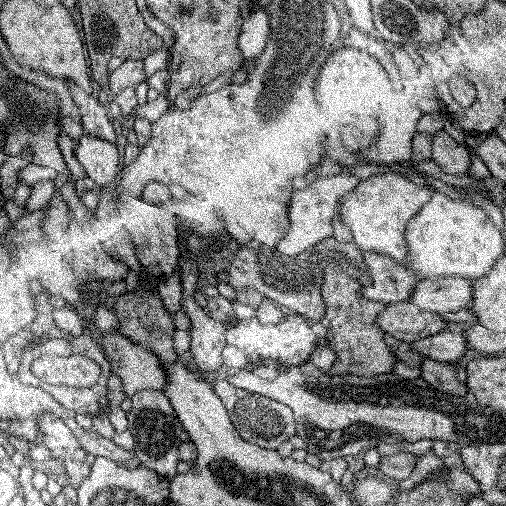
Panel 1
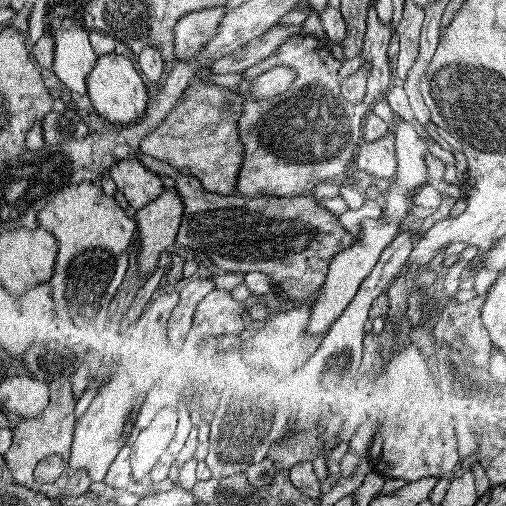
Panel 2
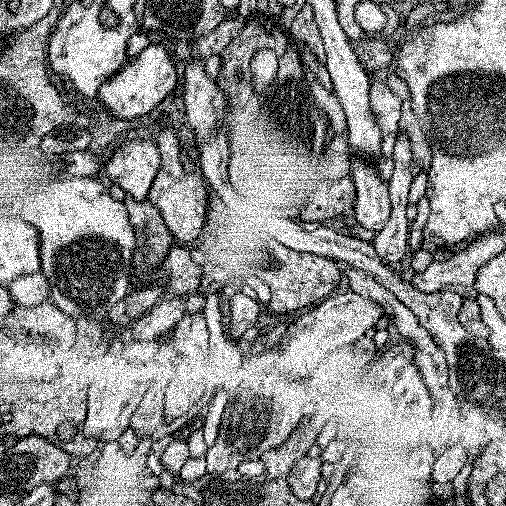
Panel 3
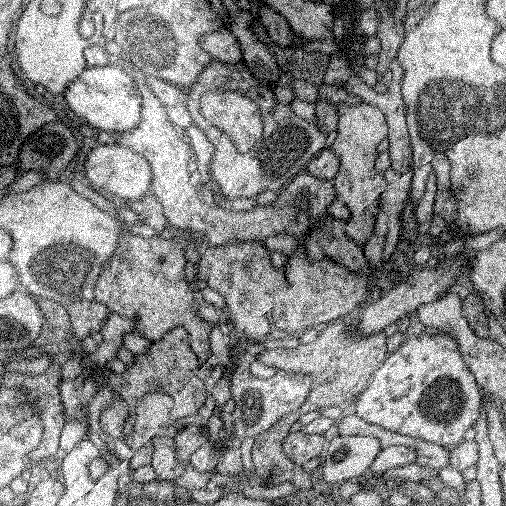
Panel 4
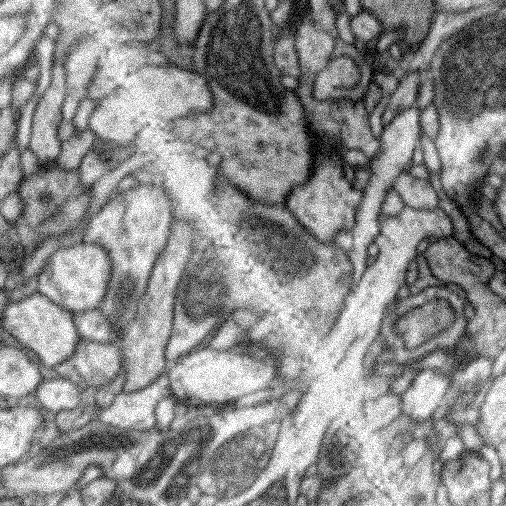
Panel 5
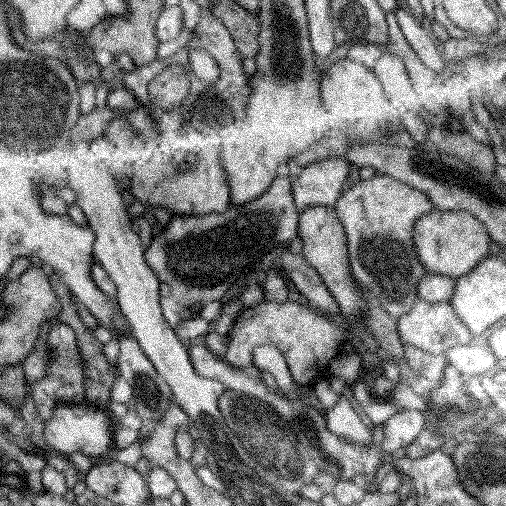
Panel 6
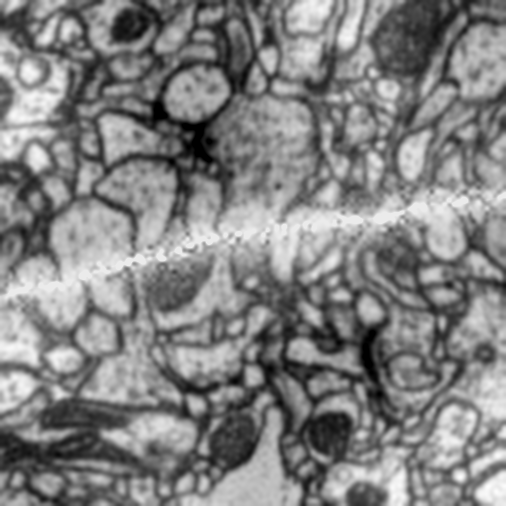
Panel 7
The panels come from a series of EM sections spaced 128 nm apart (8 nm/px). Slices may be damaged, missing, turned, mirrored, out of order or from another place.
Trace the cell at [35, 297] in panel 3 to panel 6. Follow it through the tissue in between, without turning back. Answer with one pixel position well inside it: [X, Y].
[438, 288]

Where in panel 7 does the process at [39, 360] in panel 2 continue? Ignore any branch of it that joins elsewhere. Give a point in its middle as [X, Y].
[97, 336]

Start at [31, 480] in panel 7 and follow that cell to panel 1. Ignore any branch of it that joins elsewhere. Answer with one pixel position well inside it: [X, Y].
[399, 466]

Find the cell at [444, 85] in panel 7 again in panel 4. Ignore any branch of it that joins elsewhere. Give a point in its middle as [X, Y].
[302, 202]

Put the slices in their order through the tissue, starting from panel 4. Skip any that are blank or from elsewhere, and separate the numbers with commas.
4, 3, 2, 6, 5, 1, 7

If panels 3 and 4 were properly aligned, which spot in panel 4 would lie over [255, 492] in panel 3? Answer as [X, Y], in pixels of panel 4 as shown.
[258, 469]

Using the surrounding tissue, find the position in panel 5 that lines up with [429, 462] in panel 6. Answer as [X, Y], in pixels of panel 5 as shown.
[77, 505]

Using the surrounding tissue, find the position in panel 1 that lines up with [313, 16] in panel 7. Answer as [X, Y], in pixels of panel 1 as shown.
[191, 10]

